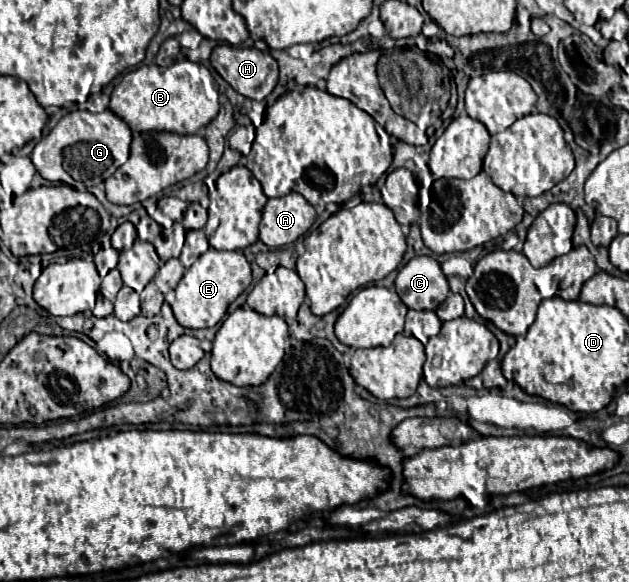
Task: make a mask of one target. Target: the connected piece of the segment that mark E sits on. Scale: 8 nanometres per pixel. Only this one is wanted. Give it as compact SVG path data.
M209 249L203 253L181 277L179 285L175 287L175 303L173 315L179 321L179 325L187 329L205 329L217 325L223 315L227 313L227 307L251 285L251 267L241 251L217 251Z

